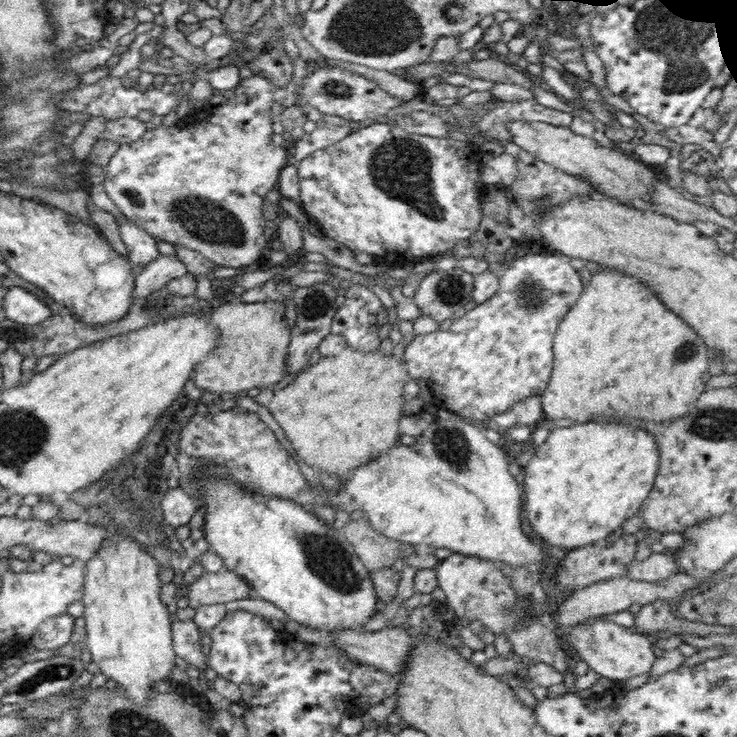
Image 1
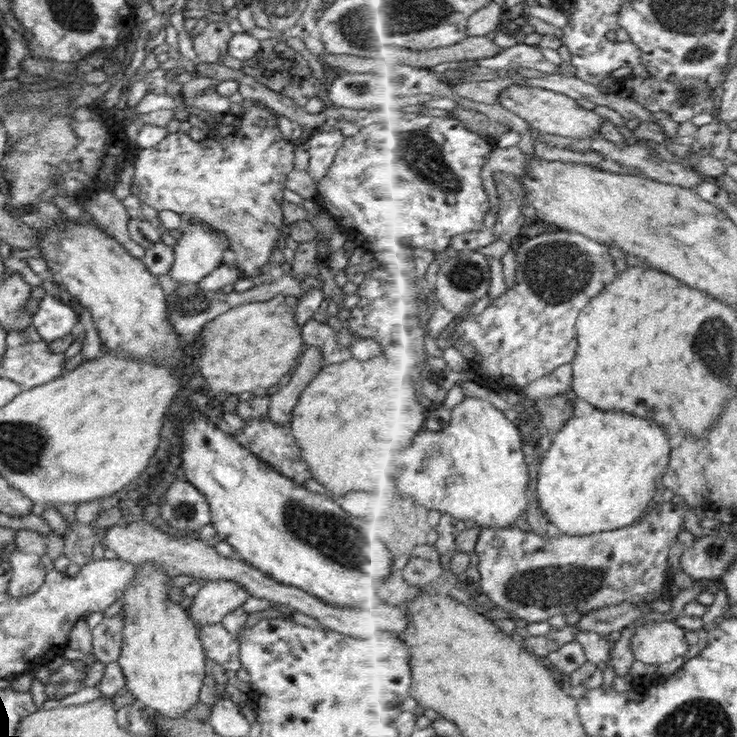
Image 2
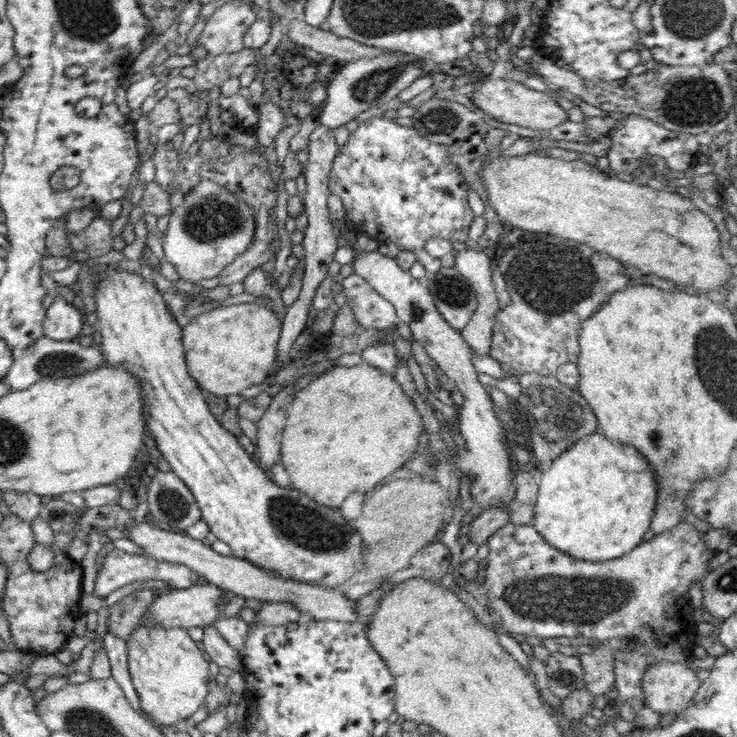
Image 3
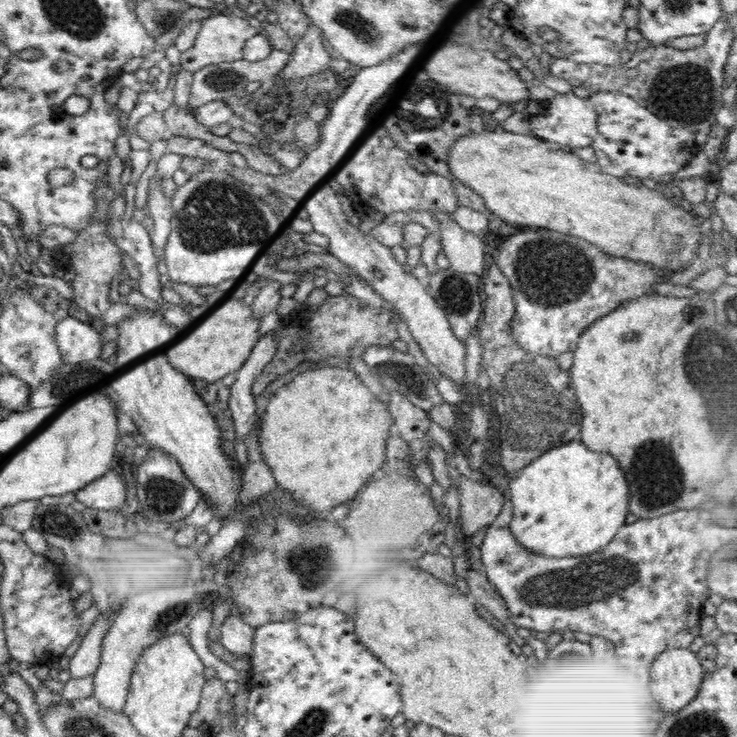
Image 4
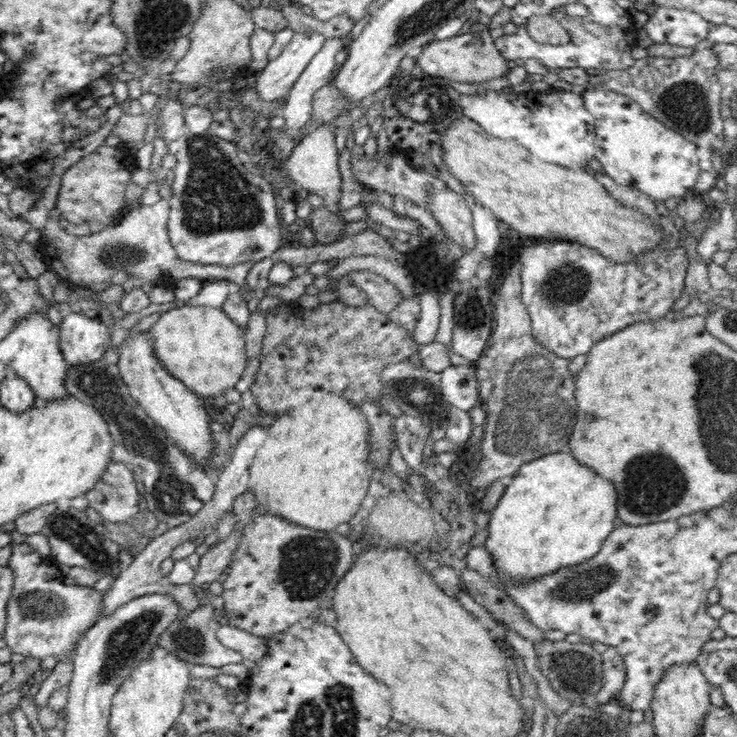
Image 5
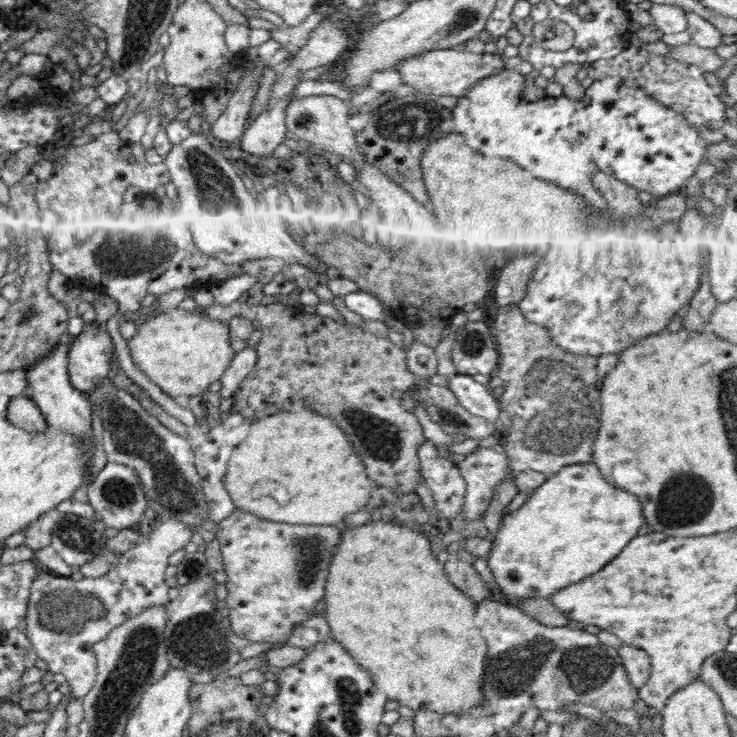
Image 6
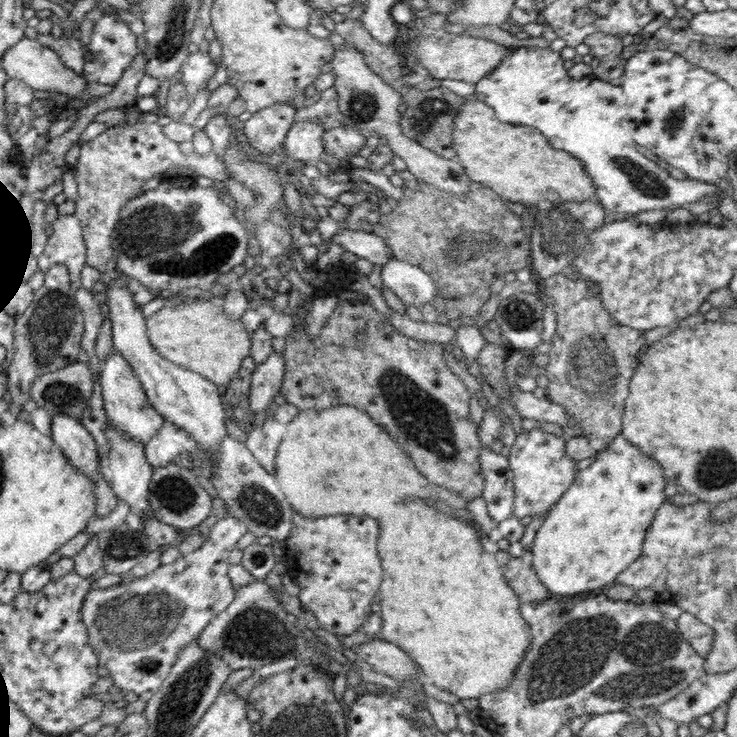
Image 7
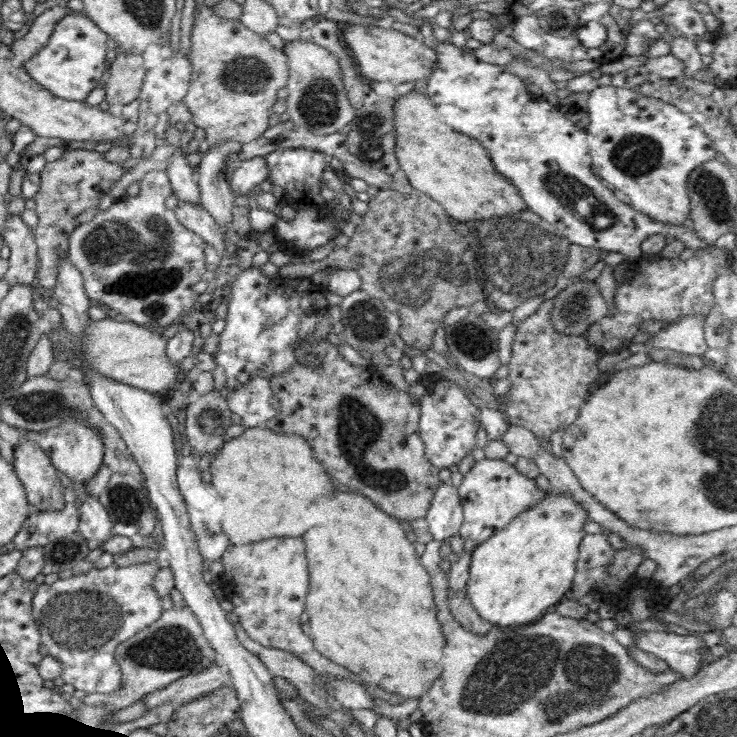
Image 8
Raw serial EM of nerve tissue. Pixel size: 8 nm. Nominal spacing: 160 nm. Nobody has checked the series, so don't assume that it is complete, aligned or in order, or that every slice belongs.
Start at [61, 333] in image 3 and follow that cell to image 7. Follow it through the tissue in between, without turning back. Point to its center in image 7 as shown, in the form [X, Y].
[125, 402]

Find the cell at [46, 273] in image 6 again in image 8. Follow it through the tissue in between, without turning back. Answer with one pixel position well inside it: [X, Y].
[0, 368]

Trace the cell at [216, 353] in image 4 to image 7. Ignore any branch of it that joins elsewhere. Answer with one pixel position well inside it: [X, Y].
[199, 336]

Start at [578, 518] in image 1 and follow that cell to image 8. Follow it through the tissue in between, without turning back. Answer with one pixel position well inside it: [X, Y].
[517, 576]

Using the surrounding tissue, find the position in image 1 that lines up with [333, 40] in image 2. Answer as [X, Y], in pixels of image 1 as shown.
[315, 44]

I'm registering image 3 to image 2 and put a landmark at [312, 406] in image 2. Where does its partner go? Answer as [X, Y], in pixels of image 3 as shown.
[310, 404]

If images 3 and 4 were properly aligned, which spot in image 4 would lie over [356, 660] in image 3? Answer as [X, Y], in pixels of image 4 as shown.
[362, 654]

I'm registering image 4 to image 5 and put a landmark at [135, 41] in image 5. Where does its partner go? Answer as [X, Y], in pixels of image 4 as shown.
[139, 41]

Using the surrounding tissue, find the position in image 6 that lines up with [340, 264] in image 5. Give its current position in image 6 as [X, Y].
[345, 278]

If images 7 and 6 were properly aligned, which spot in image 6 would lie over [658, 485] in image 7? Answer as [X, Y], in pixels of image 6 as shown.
[621, 519]

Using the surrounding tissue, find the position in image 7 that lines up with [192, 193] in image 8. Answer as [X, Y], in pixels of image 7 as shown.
[230, 171]

